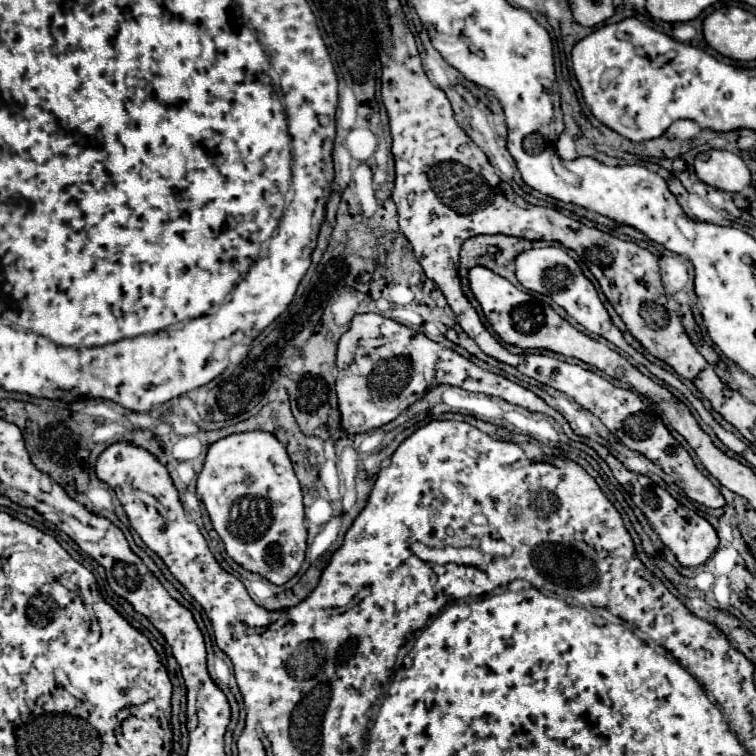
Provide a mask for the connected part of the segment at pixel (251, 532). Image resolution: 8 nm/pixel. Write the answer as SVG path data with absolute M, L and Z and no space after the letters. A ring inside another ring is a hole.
M241 432L217 440L207 450L203 470L197 476L197 494L205 504L215 532L221 536L227 554L245 570L255 572L281 586L291 580L305 558L305 514L299 480L293 472L285 446L269 432Z

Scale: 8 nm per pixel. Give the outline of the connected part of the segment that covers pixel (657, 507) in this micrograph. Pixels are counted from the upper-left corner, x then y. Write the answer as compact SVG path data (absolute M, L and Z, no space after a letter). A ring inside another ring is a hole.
M585 440L585 444L589 444L591 448L595 448L597 454L607 462L607 466L611 468L613 476L617 478L617 482L631 494L635 506L647 516L647 520L653 524L653 530L657 532L657 536L661 538L661 542L675 554L677 562L683 568L701 566L717 550L717 544L719 544L717 532L713 530L713 526L705 518L701 518L695 512L691 512L689 508L681 506L667 490L663 490L661 486L657 486L651 478L641 476L641 474L635 474L635 472L629 472L615 456L611 456L607 452L607 448L603 448L599 444L593 444L591 440Z

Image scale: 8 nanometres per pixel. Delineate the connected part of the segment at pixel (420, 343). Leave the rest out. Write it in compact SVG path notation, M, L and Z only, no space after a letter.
M357 314L351 322L351 328L339 340L335 390L337 390L339 412L341 412L341 426L347 434L363 434L381 428L383 424L395 420L409 404L417 402L431 388L441 384L459 386L469 392L483 392L489 396L497 396L509 404L527 408L529 412L543 412L555 418L571 440L579 440L571 432L565 418L557 410L547 406L531 390L503 376L479 368L477 364L459 356L457 352L429 340L425 334L415 332L381 314Z

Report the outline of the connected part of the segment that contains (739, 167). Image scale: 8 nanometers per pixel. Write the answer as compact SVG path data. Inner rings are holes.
M707 150L695 158L697 176L719 190L743 192L751 184L751 172L739 154L727 150Z

